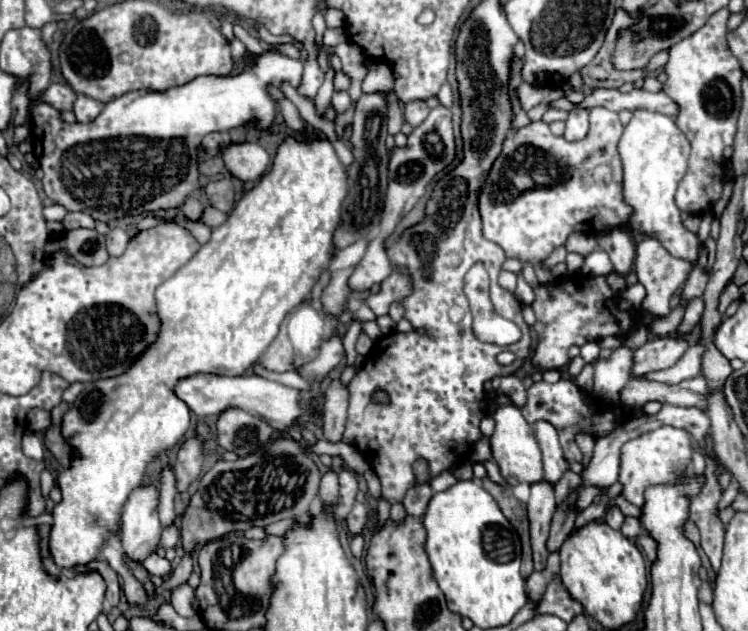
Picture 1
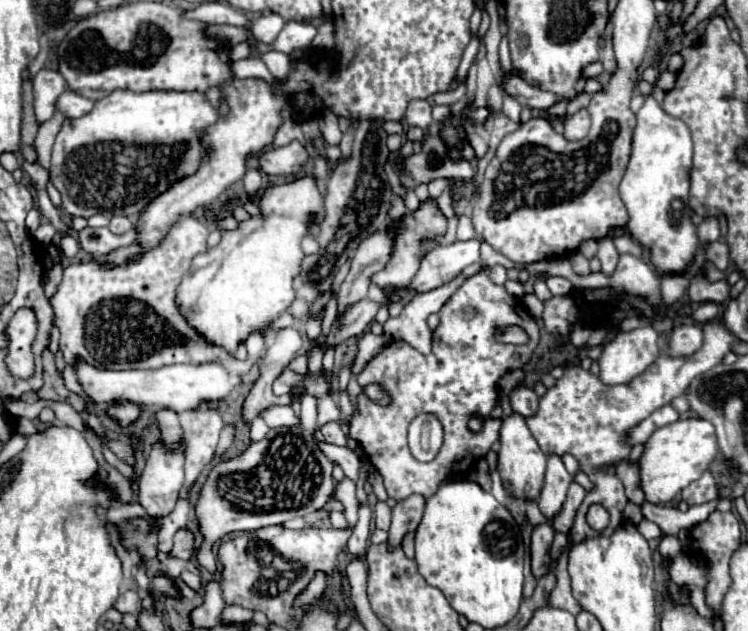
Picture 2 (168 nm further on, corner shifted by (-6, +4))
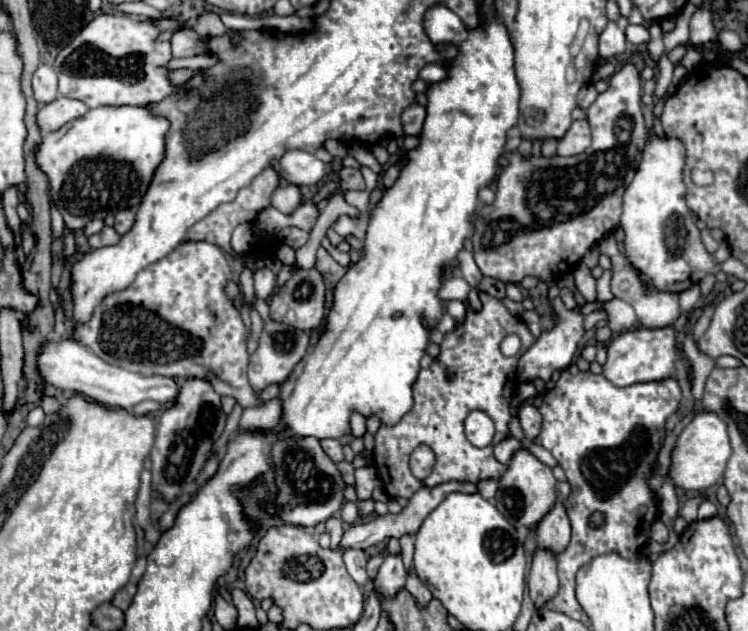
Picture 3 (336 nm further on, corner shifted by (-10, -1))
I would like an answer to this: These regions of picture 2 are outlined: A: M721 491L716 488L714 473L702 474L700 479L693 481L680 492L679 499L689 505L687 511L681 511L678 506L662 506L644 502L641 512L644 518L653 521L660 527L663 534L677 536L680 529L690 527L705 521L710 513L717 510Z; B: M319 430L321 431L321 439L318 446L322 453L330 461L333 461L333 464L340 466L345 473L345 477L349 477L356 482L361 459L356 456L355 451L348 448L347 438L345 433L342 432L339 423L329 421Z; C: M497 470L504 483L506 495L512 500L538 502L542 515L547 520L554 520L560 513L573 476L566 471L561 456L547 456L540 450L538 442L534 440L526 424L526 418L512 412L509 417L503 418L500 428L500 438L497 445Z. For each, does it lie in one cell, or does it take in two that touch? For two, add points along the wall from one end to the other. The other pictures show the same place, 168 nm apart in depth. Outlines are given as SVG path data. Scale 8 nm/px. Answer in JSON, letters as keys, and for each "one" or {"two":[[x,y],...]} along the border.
{"A":{"two":[[718,499],[703,503],[689,506]]},"B":{"two":[[321,439],[331,444],[346,446]]},"C":{"two":[[548,456],[543,485],[537,499]]}}

